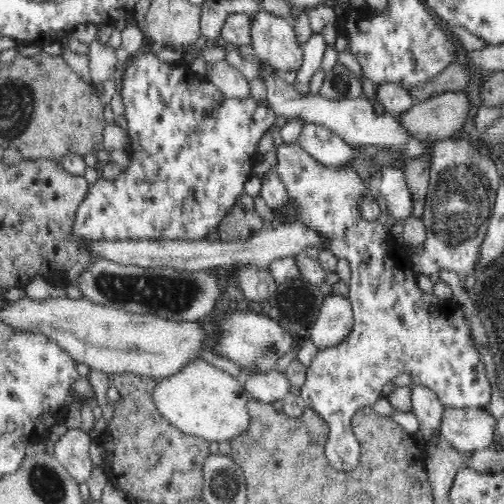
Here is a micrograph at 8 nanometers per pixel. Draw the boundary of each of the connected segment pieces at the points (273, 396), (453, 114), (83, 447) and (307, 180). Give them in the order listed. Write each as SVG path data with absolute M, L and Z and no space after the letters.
M276 370L264 374L250 374L243 378L243 381L250 398L268 404L283 400L292 389L286 374Z
M442 94L400 114L399 123L416 140L433 141L460 130L468 118L470 100L466 94Z
M82 429L67 430L55 444L54 457L72 474L78 486L87 482L95 468L89 456L91 436Z
M299 142L286 144L282 143L275 147L276 149L276 165L272 168L275 169L278 176L282 179L287 193L291 198L294 205L296 205L296 215L298 215L297 222L304 223L304 226L312 228L316 231L316 234L321 236L322 240L325 240L326 249L334 255L334 258L340 260L348 260L348 266L352 269L351 278L349 279L349 296L348 299L351 302L353 308L353 327L350 330L346 340L342 341L338 345L330 346L330 348L319 349L314 358L311 361L310 366L307 367L305 374L305 382L301 386L299 393L304 399L304 402L312 410L315 410L322 420L329 425L329 438L324 444L324 457L329 460L329 464L338 471L350 471L354 470L360 462L361 451L360 444L353 435L353 428L351 427L352 416L358 412L358 409L362 407L371 407L380 398L382 388L384 384L388 384L398 374L402 372L410 372L412 380L416 382L416 386L428 387L433 393L436 393L438 399L445 407L452 408L471 408L476 406L486 406L490 402L490 382L486 377L486 370L484 364L480 360L480 354L478 350L474 348L474 340L472 340L472 330L468 326L468 322L462 316L462 311L458 310L458 306L454 302L450 302L450 299L440 299L432 294L424 294L417 285L417 279L412 277L413 264L411 263L411 257L404 251L404 246L398 244L394 240L393 235L384 228L384 225L380 224L377 220L364 220L361 217L359 209L360 199L368 193L368 185L363 183L360 178L359 172L355 171L355 168L351 168L351 164L344 163L341 166L329 167L324 166L319 160L313 159L301 146Z

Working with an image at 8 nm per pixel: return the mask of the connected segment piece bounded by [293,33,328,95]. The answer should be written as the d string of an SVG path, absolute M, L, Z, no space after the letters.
M314 33L310 39L302 46L304 60L302 66L297 70L297 77L293 86L298 89L302 95L310 95L310 78L320 66L322 66L322 56L325 54L325 48L328 44L324 41L321 33Z

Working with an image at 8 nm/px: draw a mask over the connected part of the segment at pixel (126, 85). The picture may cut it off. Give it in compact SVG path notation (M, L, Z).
M147 51L143 55L132 57L130 66L126 68L126 72L122 71L122 73L123 81L120 93L125 107L124 116L127 120L127 133L132 136L132 140L129 140L130 146L132 146L130 164L124 170L124 174L118 176L118 179L122 178L124 182L112 182L101 179L99 182L88 184L88 192L86 192L84 200L80 202L80 206L77 208L72 224L72 235L76 235L77 238L84 238L88 242L102 240L118 241L121 239L151 239L156 241L161 239L186 241L204 239L216 230L224 215L234 208L236 199L239 198L242 190L244 190L246 178L250 178L252 156L257 154L256 144L262 138L262 132L274 126L274 115L276 114L271 110L267 102L258 103L252 96L246 98L224 97L224 94L220 93L215 84L204 82L189 66L185 65L184 68L182 66L178 66L178 68L168 66L168 63L160 60L156 51Z

